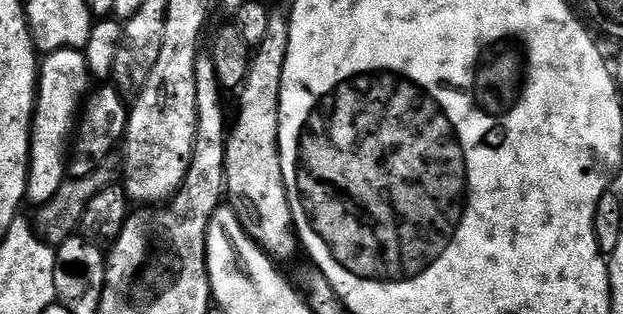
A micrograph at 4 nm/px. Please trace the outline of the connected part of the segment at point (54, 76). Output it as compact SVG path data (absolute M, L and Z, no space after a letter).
M80 49L49 51L39 60L36 81L36 108L32 114L32 140L28 154L27 202L39 205L50 201L58 189L62 189L68 175L70 144L78 116L89 94L90 76L86 57Z

